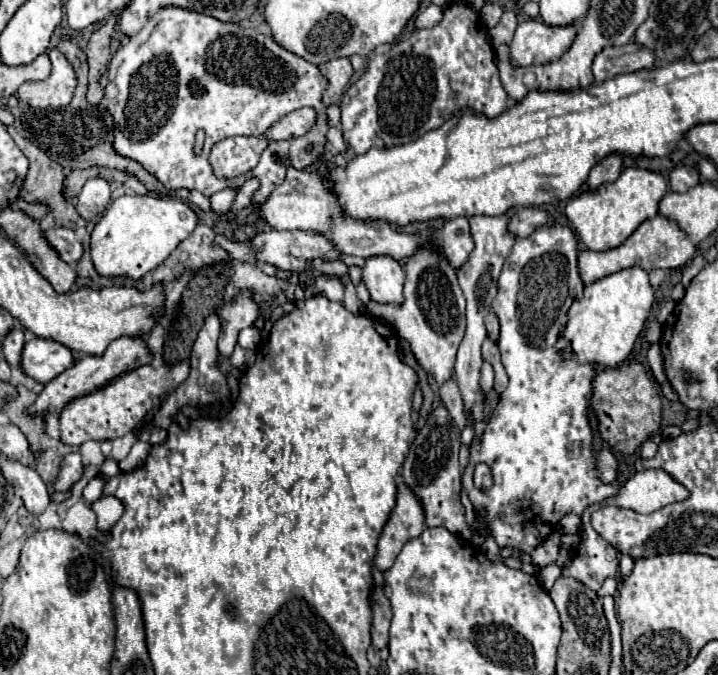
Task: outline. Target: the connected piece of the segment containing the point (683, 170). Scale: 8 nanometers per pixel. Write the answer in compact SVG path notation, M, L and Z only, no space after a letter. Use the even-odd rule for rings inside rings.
M682 165L682 167L676 167L676 169L670 171L670 189L672 191L684 193L698 183L700 183L700 173L698 173L696 167Z

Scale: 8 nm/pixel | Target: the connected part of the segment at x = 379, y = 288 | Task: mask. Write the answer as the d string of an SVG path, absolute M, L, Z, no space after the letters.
M376 255L366 259L362 267L362 279L374 301L402 303L404 271L402 271L402 263L398 263L390 255Z

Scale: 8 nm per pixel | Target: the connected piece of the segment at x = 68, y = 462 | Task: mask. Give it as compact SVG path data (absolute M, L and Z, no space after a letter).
M76 451L76 453L70 453L62 465L60 465L60 475L58 475L58 481L54 483L54 489L56 491L68 491L84 473L84 467L82 467L82 455Z

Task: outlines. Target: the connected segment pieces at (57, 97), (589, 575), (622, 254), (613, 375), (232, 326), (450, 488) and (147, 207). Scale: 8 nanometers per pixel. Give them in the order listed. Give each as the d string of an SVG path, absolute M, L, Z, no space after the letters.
M48 49L48 57L52 63L52 71L44 81L38 83L22 83L18 89L18 97L34 109L58 109L70 103L76 75L72 65L58 49Z
M592 505L582 515L582 543L572 563L562 569L562 575L574 577L592 591L598 591L604 579L616 577L618 573L618 551L606 539L602 539L590 525L590 515L596 509L598 505Z
M656 215L652 219L646 219L628 239L626 243L622 243L622 247L614 247L610 251L580 251L578 253L578 271L582 275L582 281L584 285L590 285L610 273L616 273L616 271L622 271L622 269L628 269L628 267L634 267L634 265L640 265L644 267L646 271L652 269L652 267L660 267L660 269L678 269L682 267L688 259L692 259L694 255L694 245L690 241L690 237L680 231L672 221Z
M640 363L620 365L602 371L594 379L592 407L600 437L620 453L626 455L634 453L646 439L650 439L652 433L660 431L660 415L662 415L660 395L654 389L652 381L648 379L644 365Z
M250 291L238 293L236 299L224 303L218 311L222 327L220 327L220 337L218 337L218 351L222 357L230 357L236 345L236 337L242 329L250 327L256 323L258 315L262 309L254 301Z
M444 407L434 409L428 417L420 435L412 441L410 453L404 461L404 483L412 489L416 499L422 503L426 527L446 527L454 535L472 535L464 519L464 507L460 503L460 475L462 467L458 461L460 451L460 429L450 419L450 413Z
M124 195L112 201L104 217L96 223L90 235L90 257L94 269L100 277L114 279L114 277L128 277L128 279L142 279L148 271L156 269L176 247L182 239L186 239L194 227L198 225L198 215L180 199L164 199L156 195Z

